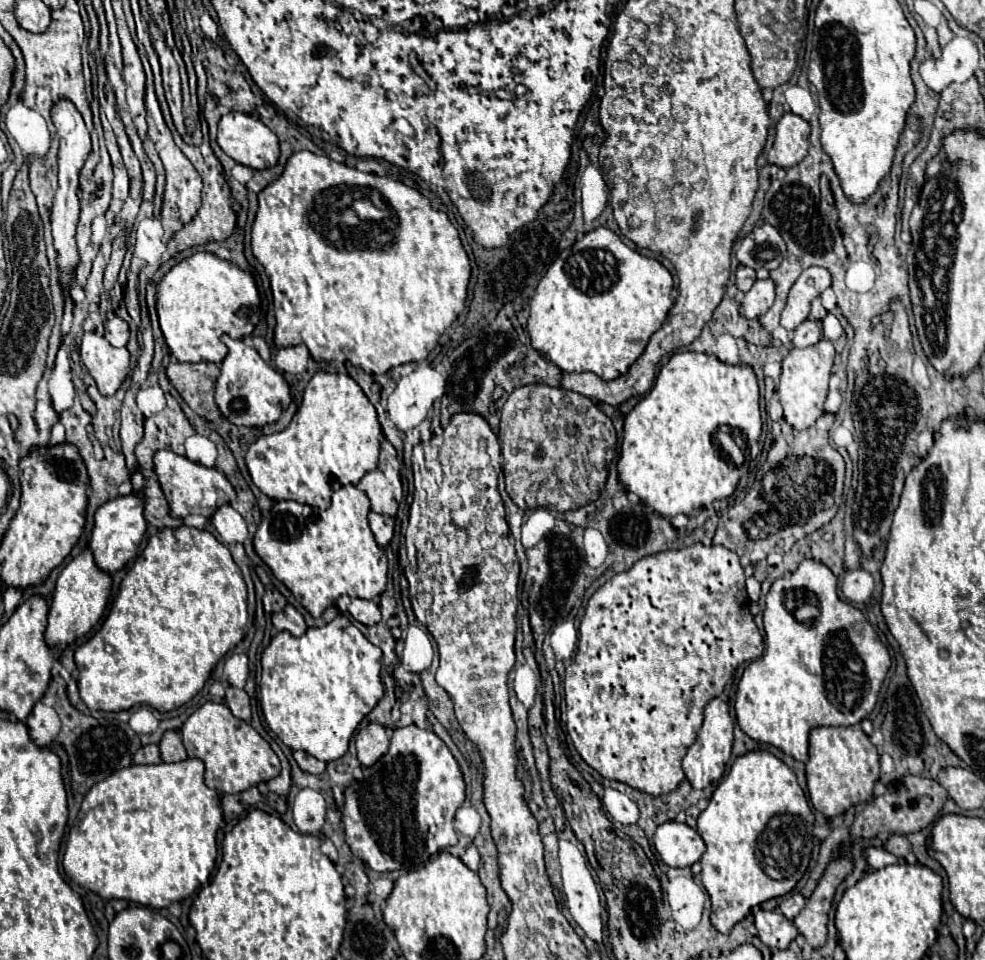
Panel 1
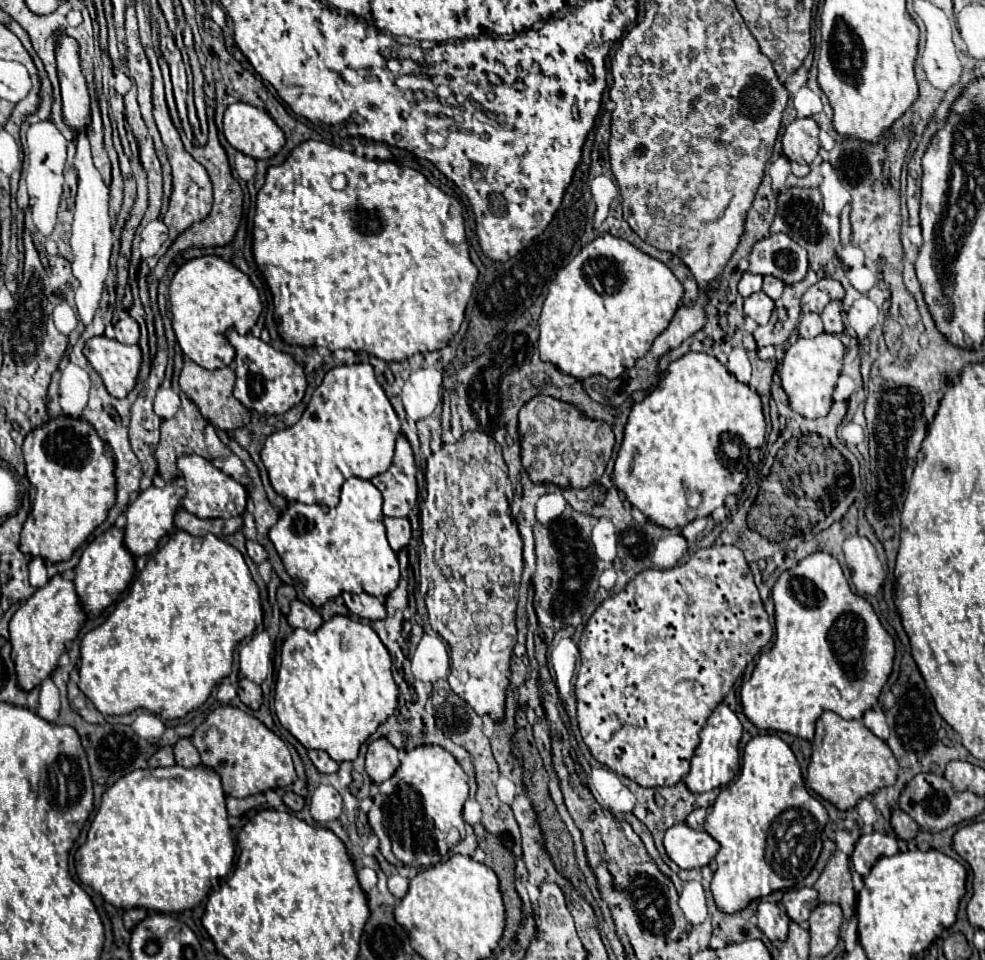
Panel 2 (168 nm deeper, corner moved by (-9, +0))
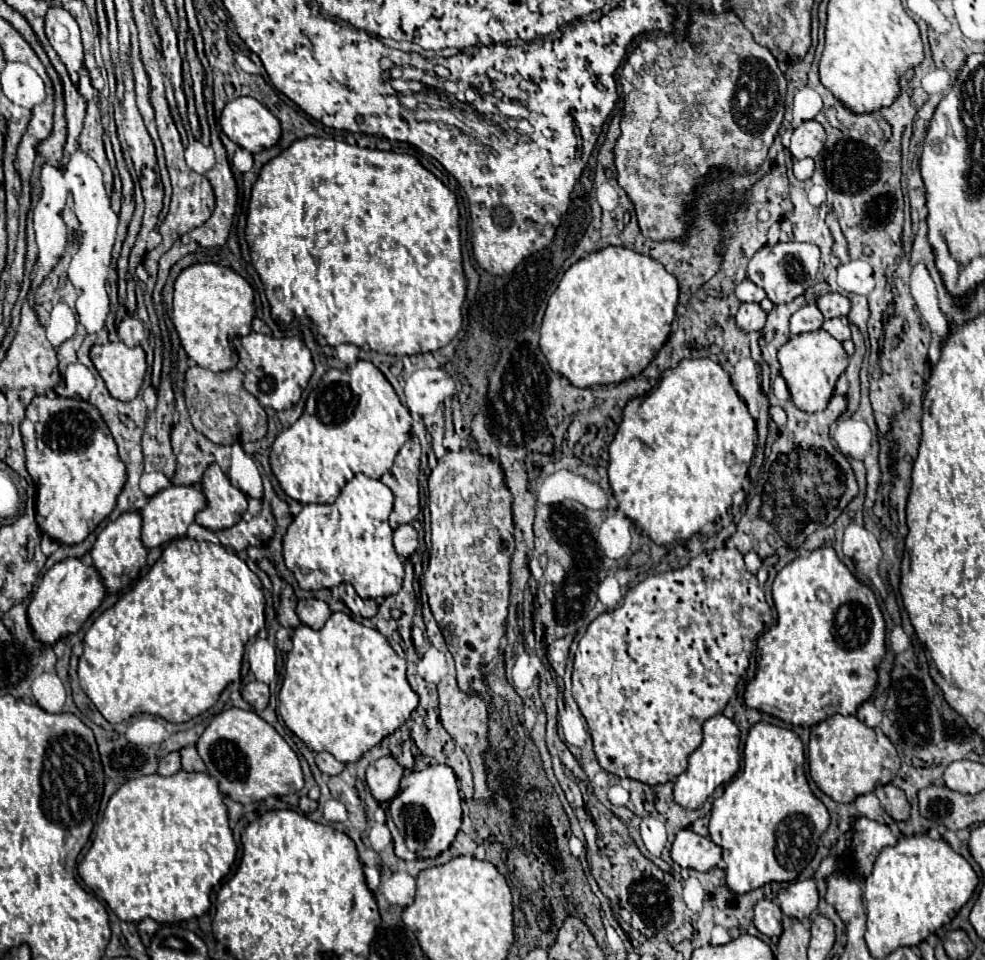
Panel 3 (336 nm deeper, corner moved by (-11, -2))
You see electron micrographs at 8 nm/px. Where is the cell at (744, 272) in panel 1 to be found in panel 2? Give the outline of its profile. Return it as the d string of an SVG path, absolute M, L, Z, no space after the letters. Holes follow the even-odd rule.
M745 271L743 277L741 277L741 281L739 281L739 293L743 297L749 297L749 295L761 291L761 283L763 283L763 277L761 275L753 275L753 273Z

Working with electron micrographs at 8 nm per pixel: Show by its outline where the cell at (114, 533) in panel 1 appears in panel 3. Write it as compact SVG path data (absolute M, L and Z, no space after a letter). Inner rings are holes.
M169 485L167 489L163 489L161 493L153 495L149 499L149 503L141 509L141 517L143 517L143 529L141 529L141 541L147 549L155 549L161 547L163 543L183 537L187 527L195 521L195 513L201 511L205 507L205 497L201 491L197 491L191 485Z

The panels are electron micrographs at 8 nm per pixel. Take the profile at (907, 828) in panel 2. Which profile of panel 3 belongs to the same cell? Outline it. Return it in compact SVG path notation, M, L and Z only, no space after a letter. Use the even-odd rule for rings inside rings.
M883 785L877 787L875 795L879 797L881 805L885 805L885 811L895 819L895 821L909 821L911 817L911 807L905 799L905 793L901 789L897 789L895 785Z

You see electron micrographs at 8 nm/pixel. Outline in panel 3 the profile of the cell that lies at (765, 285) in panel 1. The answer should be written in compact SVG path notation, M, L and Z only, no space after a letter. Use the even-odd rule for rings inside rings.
M741 303L735 319L743 331L759 331L767 321L767 313L759 303Z

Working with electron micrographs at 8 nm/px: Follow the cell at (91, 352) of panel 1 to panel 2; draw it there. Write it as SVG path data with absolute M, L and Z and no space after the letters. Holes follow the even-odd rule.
M93 337L85 343L83 355L103 379L109 395L123 399L135 387L141 367L139 345L121 345L115 339Z

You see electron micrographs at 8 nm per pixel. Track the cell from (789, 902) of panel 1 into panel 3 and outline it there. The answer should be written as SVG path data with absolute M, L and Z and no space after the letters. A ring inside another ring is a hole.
M813 879L787 883L779 891L777 897L781 901L781 911L787 917L795 917L799 921L803 921L805 917L809 917L817 909L817 903L819 903L817 885L815 885Z

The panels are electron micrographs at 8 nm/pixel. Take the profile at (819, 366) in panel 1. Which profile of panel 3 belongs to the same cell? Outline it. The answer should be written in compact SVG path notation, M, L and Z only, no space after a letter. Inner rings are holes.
M825 329L791 337L779 349L779 363L781 363L781 375L787 381L791 401L795 403L795 407L805 413L825 411L839 375L847 369L847 361L849 357L843 345L837 339L833 339L829 333L825 333Z

